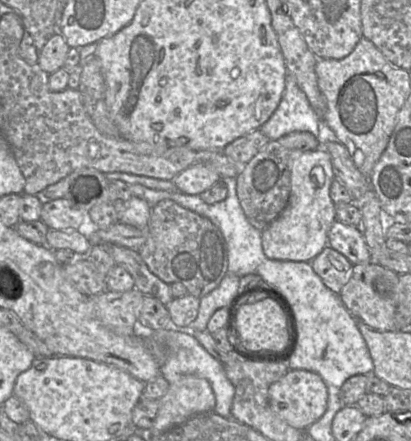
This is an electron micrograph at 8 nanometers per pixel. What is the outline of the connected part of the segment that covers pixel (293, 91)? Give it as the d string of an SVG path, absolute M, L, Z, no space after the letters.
M291 75L286 76L286 87L281 101L271 117L259 128L270 140L277 140L280 137L292 132L310 132L321 142L321 146L328 140L333 139L330 131L326 129L324 122L317 116L311 107L305 93L298 87Z

